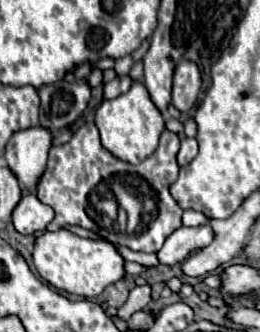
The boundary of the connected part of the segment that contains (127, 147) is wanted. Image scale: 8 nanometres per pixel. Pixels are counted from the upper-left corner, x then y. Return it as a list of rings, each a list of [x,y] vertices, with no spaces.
[[[134,81],[128,93],[122,93],[120,97],[110,101],[102,101],[102,105],[96,109],[94,121],[100,131],[102,145],[118,159],[134,165],[154,153],[154,149],[158,147],[160,133],[164,131],[164,117],[152,103],[144,83],[140,81]]]

